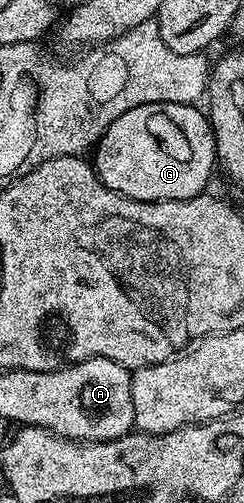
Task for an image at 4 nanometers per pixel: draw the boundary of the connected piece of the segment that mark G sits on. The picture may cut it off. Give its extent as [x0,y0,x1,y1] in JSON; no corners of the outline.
[93,103,217,203]

